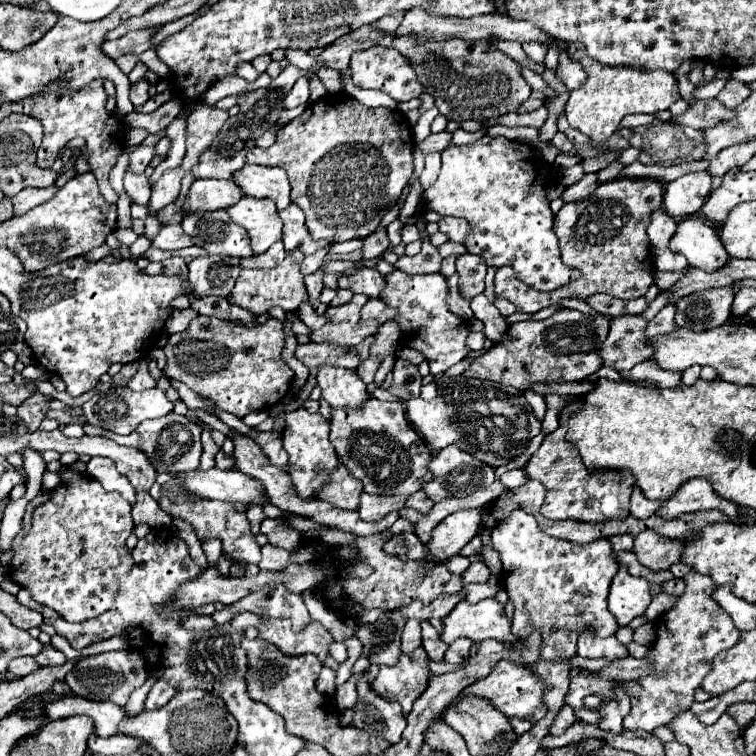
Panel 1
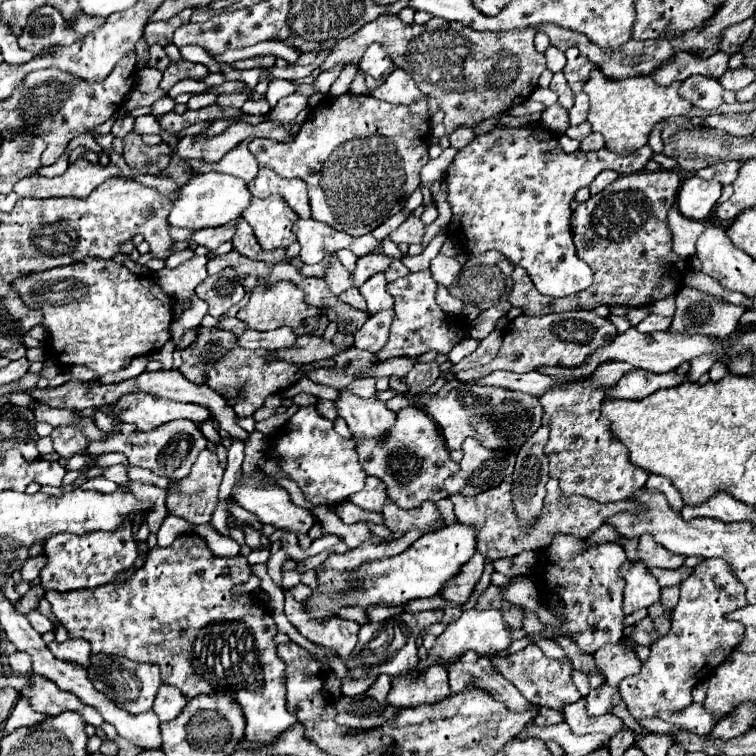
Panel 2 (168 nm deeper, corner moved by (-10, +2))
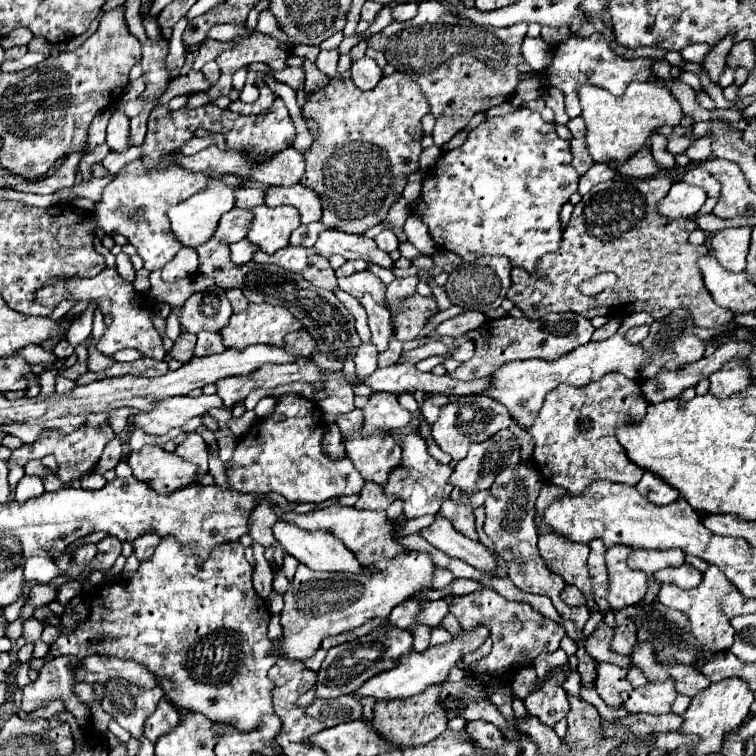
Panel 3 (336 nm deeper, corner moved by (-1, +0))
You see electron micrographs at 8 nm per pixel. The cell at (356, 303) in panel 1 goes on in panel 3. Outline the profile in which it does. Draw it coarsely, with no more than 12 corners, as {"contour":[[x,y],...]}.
{"contour":[[197,246],[199,272],[291,310],[327,358],[355,356],[355,320],[331,290],[275,264]]}

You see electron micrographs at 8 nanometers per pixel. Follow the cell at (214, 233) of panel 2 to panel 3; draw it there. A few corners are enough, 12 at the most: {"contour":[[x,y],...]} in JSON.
{"contour":[[247,212],[223,214],[215,238],[233,244],[245,238]]}

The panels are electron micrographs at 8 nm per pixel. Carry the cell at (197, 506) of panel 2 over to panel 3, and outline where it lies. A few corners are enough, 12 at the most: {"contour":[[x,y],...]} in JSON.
{"contour":[[197,432],[177,446],[181,458],[199,466],[197,478],[207,474],[207,442]]}

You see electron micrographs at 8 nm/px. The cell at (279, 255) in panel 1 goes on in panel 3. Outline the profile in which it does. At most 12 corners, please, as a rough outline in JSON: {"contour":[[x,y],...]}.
{"contour":[[321,222],[301,224],[289,244],[311,248],[319,234],[329,228]]}

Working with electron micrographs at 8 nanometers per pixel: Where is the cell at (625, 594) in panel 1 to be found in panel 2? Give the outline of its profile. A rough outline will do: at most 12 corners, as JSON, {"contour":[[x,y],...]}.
{"contour":[[626,540],[624,614],[660,598],[660,584],[638,556],[638,540]]}

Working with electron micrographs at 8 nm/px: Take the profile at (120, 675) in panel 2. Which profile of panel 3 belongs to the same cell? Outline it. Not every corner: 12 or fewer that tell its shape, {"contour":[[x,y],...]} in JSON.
{"contour":[[125,678],[103,684],[103,710],[133,738],[163,698]]}

